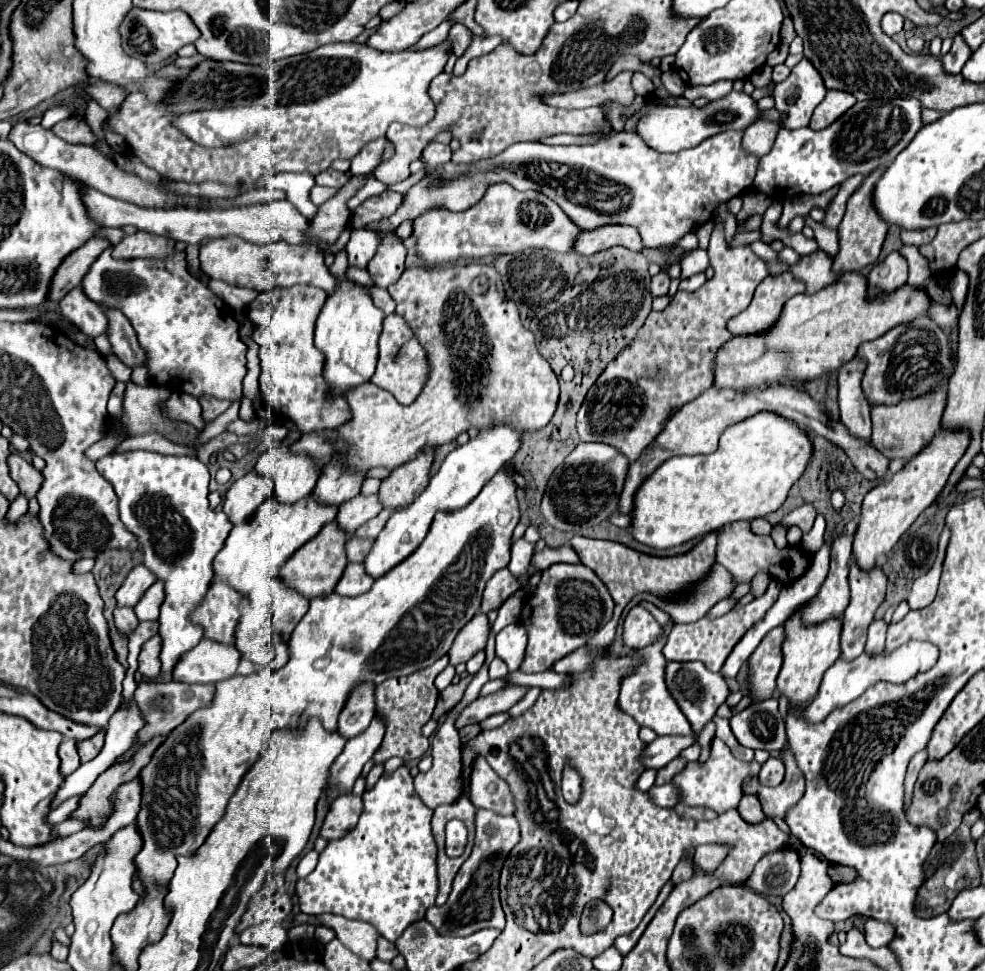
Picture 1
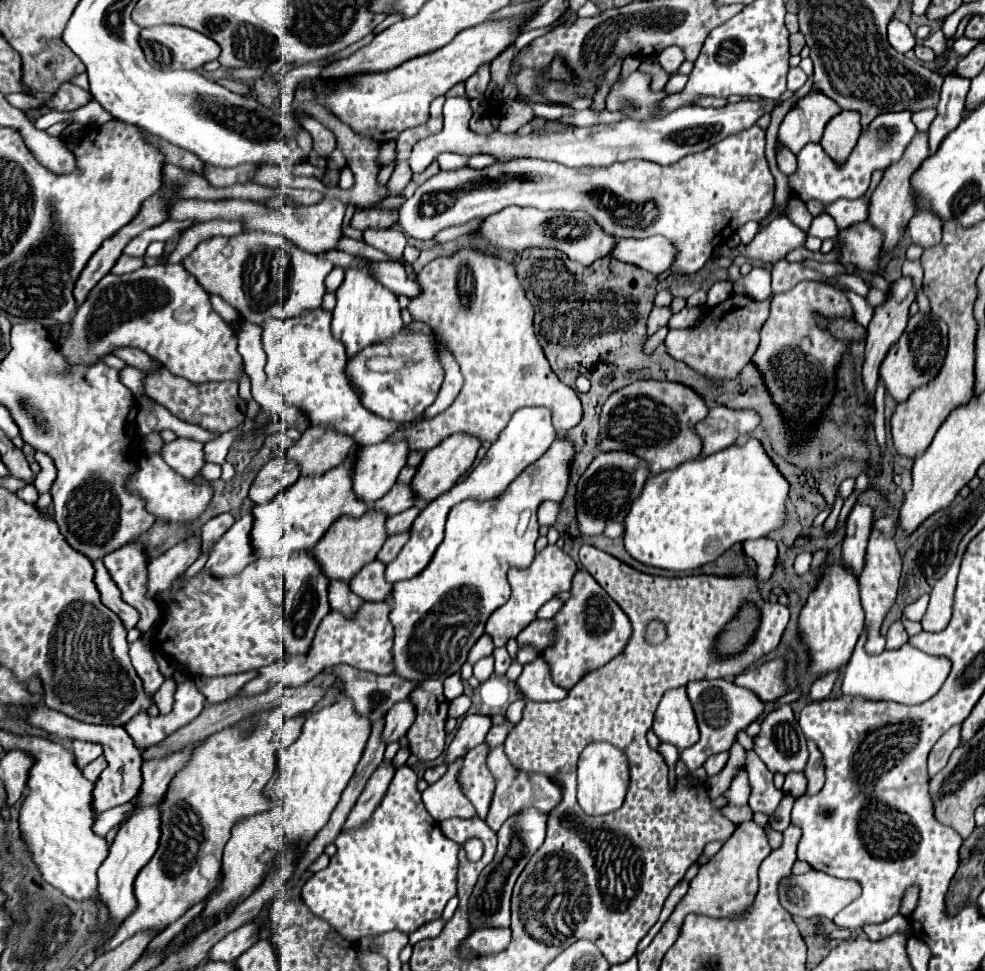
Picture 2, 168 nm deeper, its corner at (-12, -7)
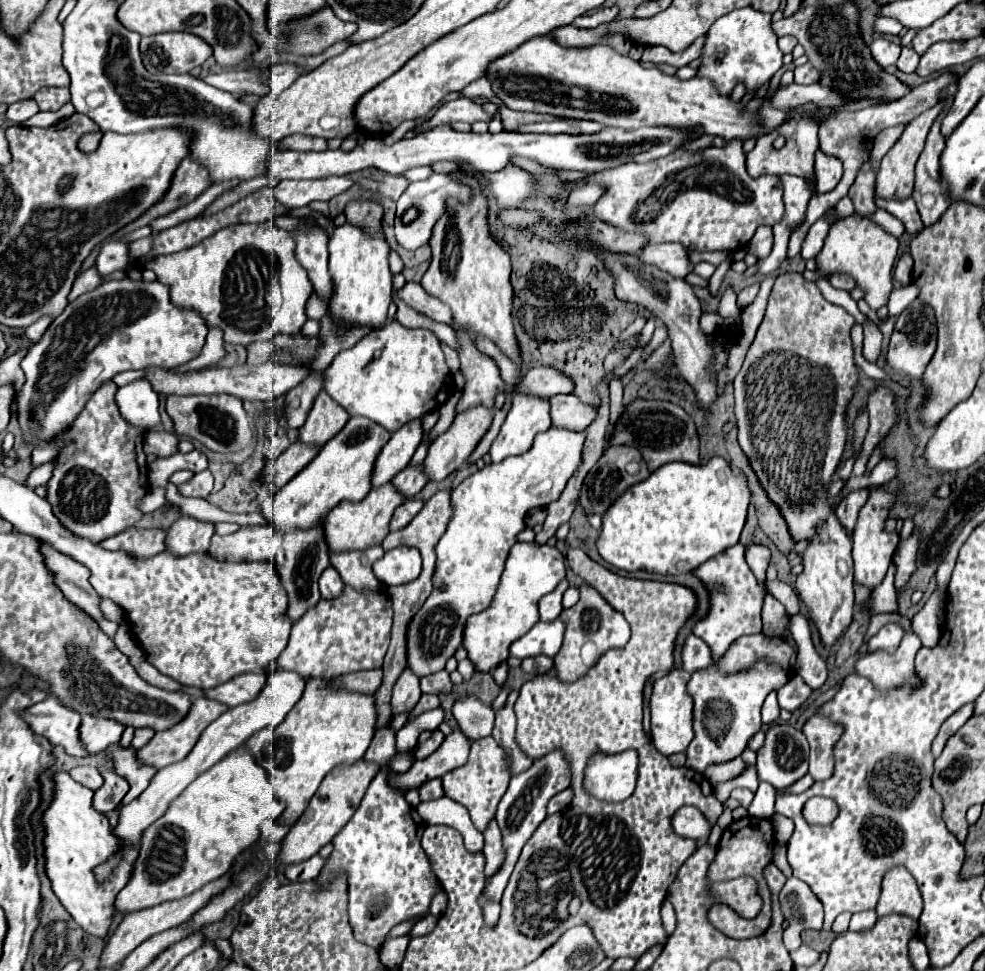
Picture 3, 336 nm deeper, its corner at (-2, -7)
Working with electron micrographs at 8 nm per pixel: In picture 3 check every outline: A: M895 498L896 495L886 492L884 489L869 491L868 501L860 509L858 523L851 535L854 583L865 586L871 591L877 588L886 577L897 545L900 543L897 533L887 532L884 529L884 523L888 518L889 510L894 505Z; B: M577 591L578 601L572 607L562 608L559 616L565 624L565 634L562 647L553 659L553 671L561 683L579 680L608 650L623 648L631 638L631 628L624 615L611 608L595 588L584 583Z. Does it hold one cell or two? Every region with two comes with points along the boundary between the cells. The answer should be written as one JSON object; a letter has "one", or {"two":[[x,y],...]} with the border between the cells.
{"A":"one","B":"one"}

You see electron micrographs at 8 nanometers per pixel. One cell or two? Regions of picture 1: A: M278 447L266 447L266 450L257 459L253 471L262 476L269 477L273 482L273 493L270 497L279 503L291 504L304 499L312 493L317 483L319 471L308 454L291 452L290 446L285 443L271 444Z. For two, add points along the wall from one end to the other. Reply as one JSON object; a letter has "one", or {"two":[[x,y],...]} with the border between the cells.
{"A":"one"}

